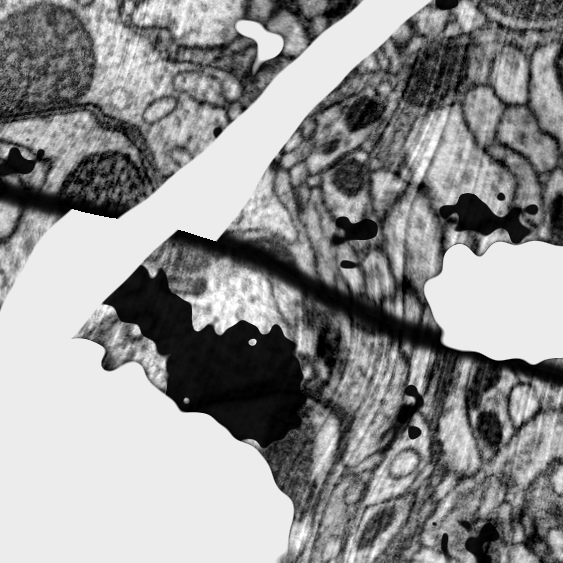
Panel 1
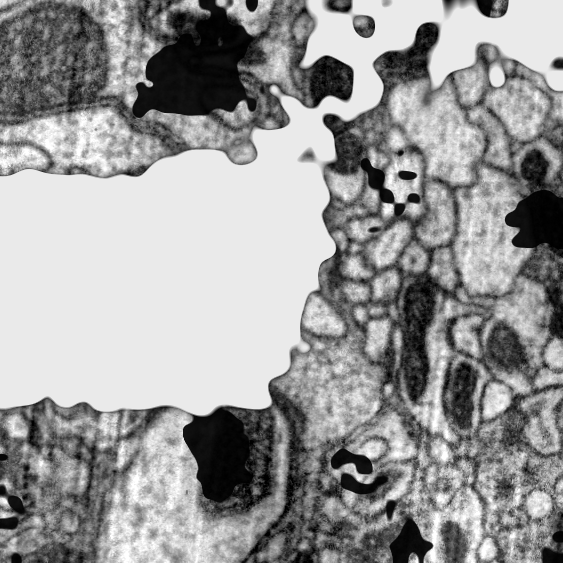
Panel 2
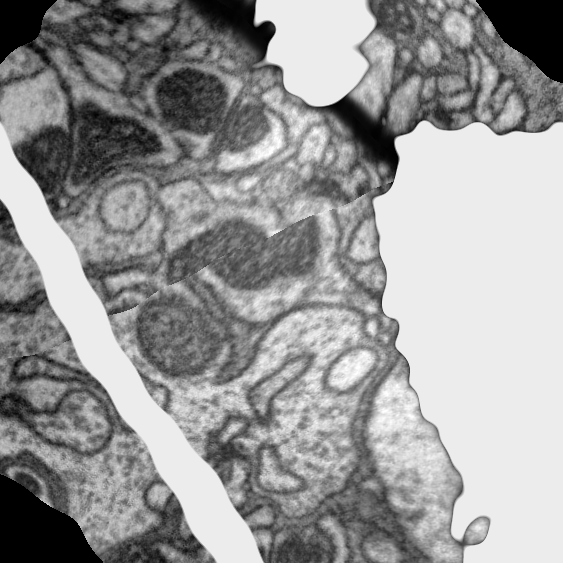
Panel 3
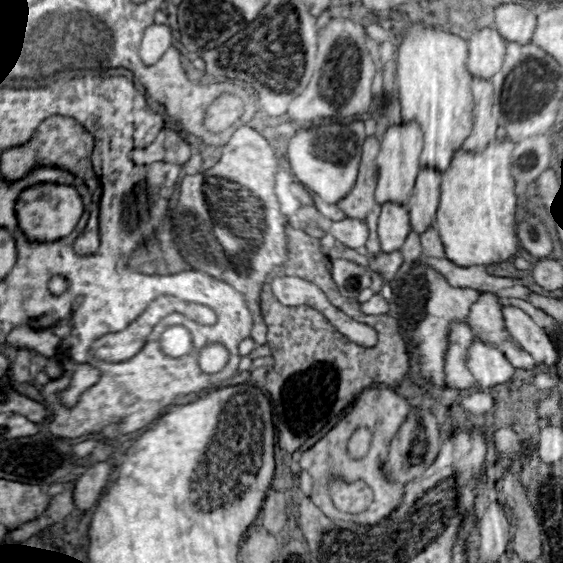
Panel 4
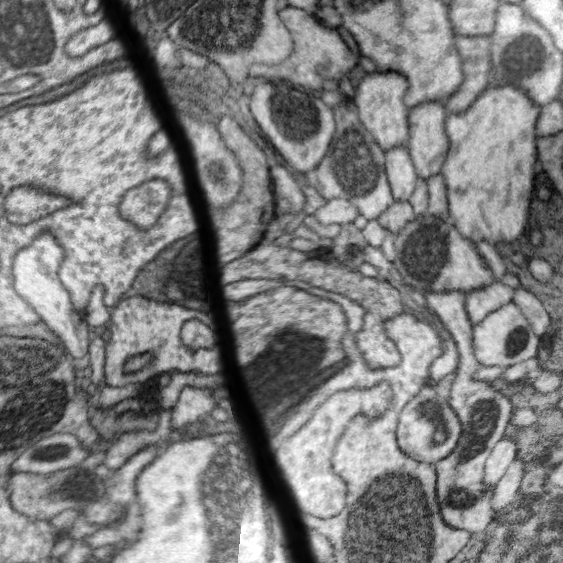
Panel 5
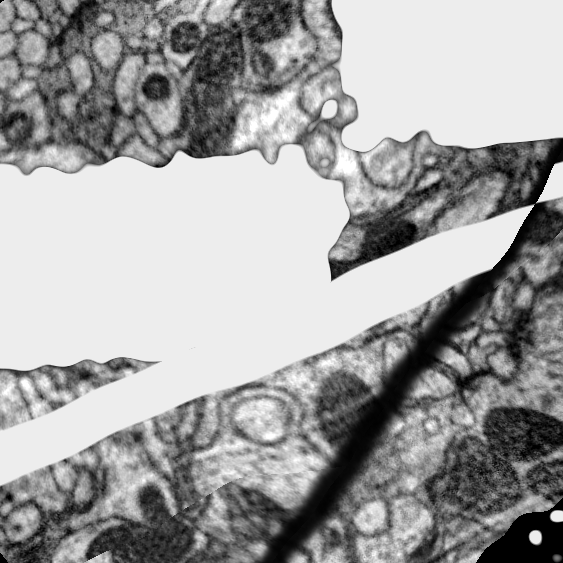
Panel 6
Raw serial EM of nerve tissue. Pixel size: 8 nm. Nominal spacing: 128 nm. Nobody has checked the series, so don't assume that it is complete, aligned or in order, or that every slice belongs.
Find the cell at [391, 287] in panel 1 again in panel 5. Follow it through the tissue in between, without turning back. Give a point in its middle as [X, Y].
[337, 211]

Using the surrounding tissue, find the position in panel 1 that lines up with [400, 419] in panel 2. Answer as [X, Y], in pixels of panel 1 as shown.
[432, 426]

